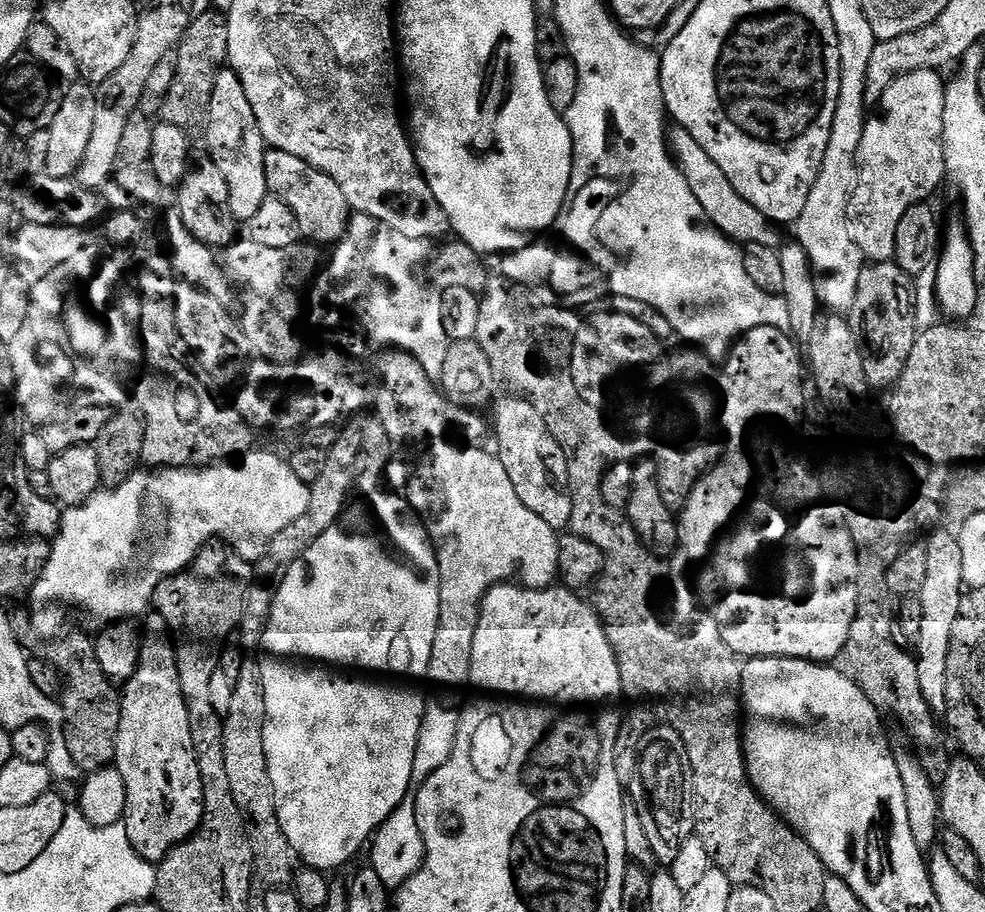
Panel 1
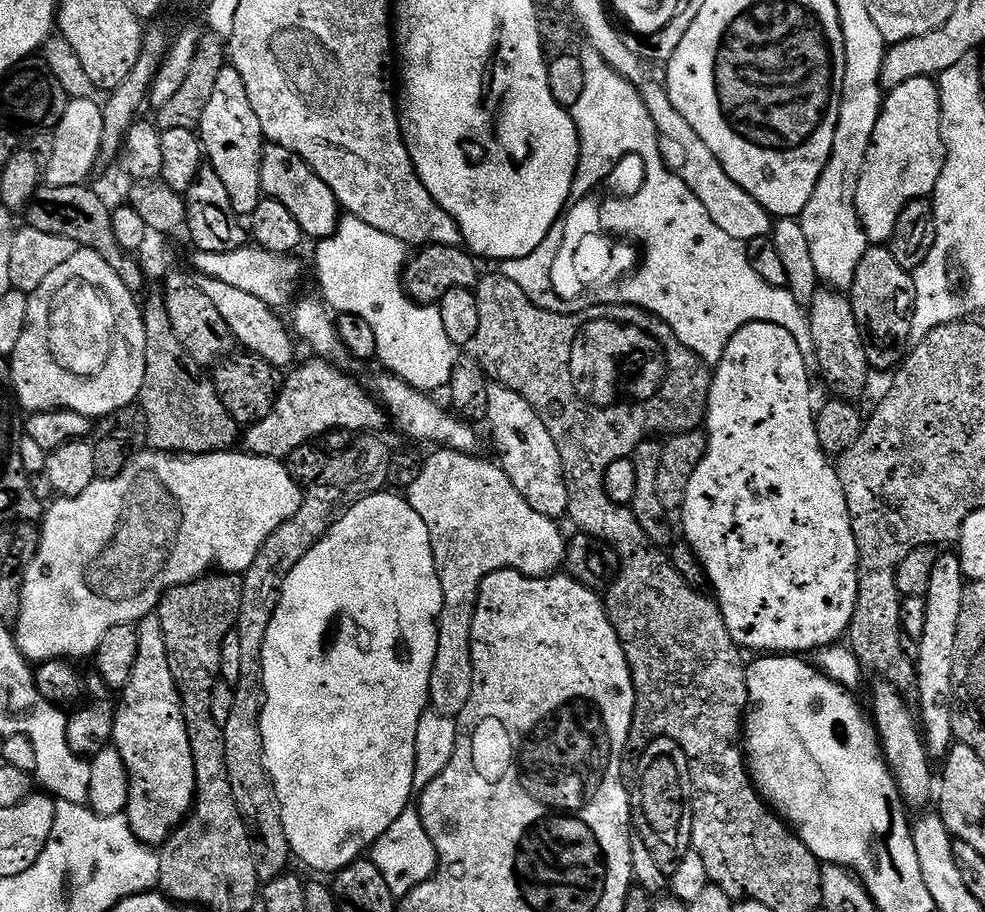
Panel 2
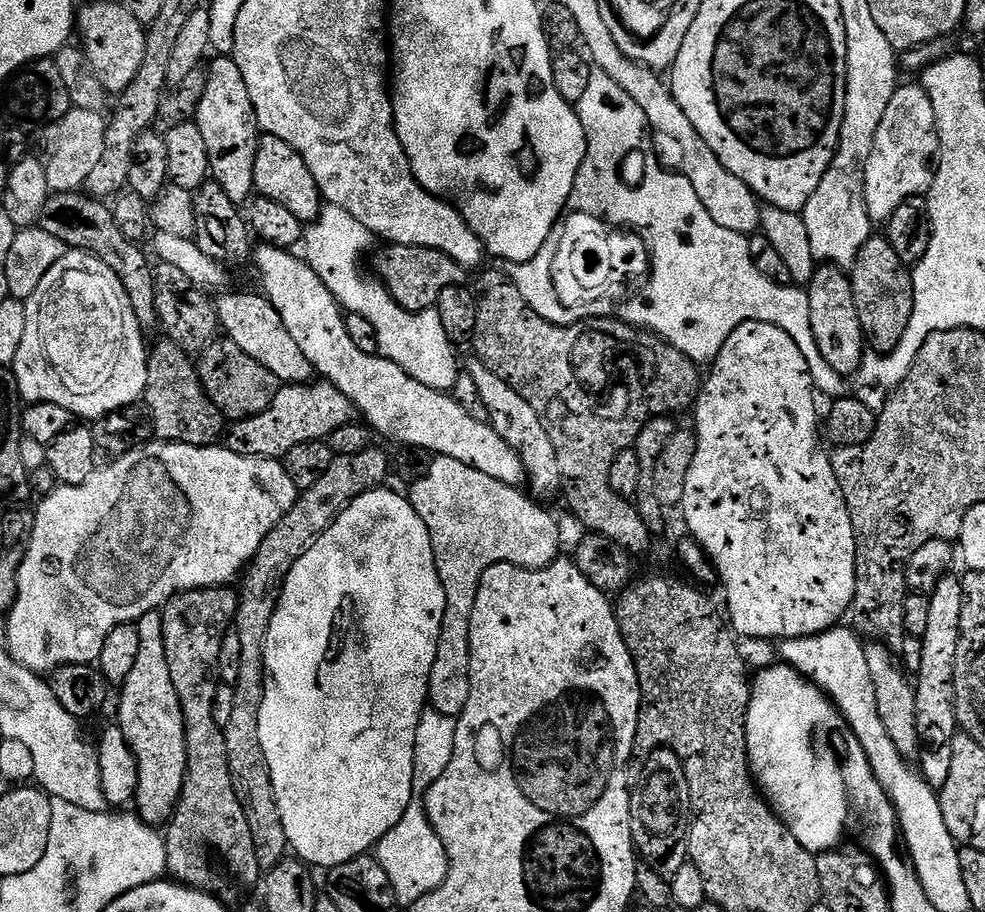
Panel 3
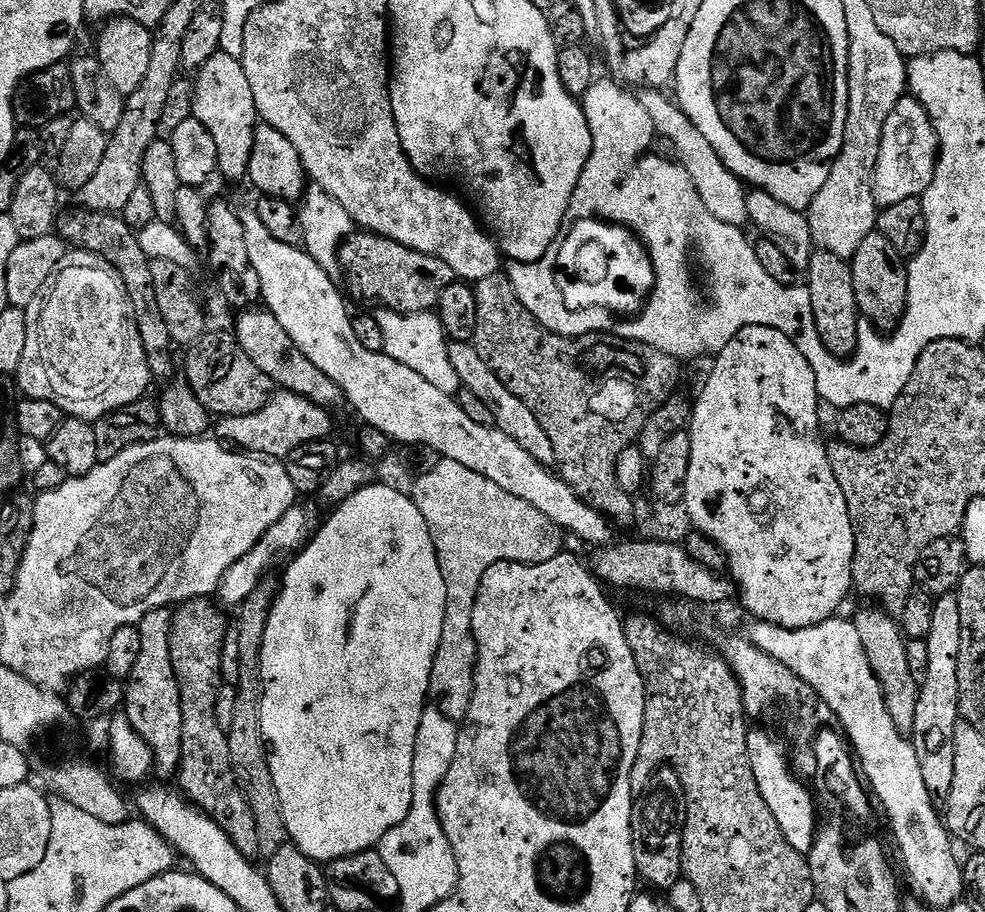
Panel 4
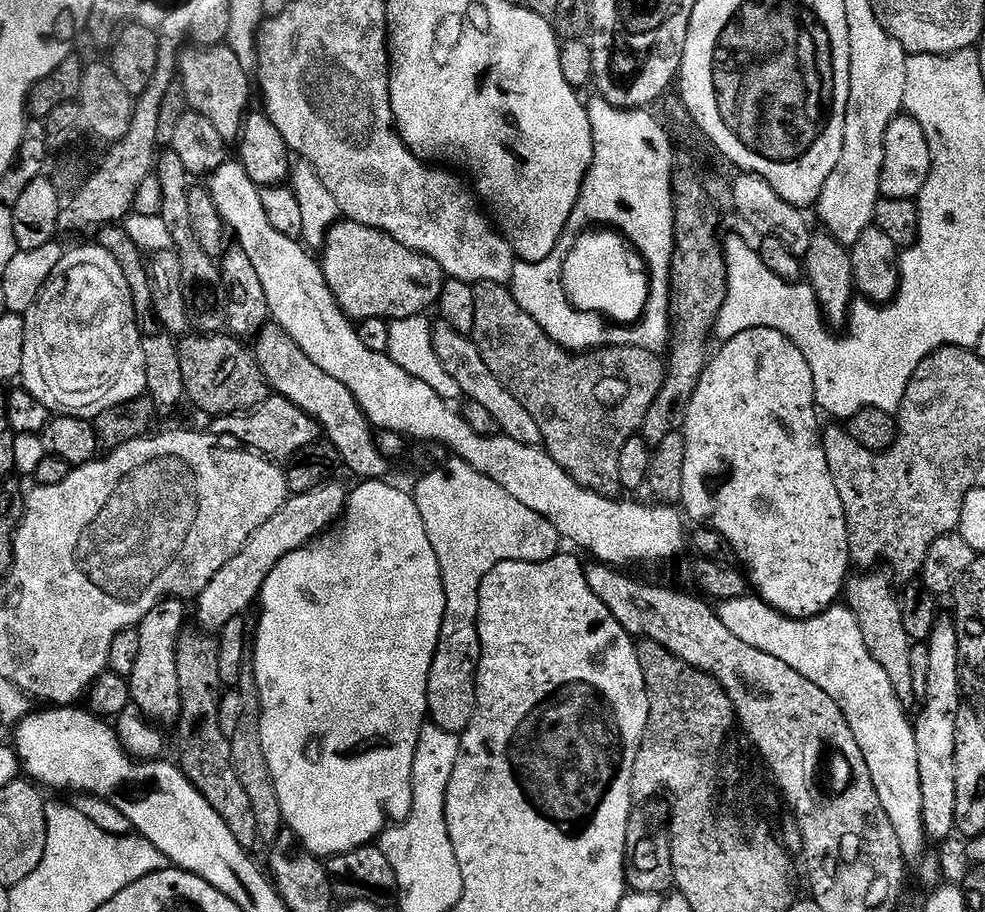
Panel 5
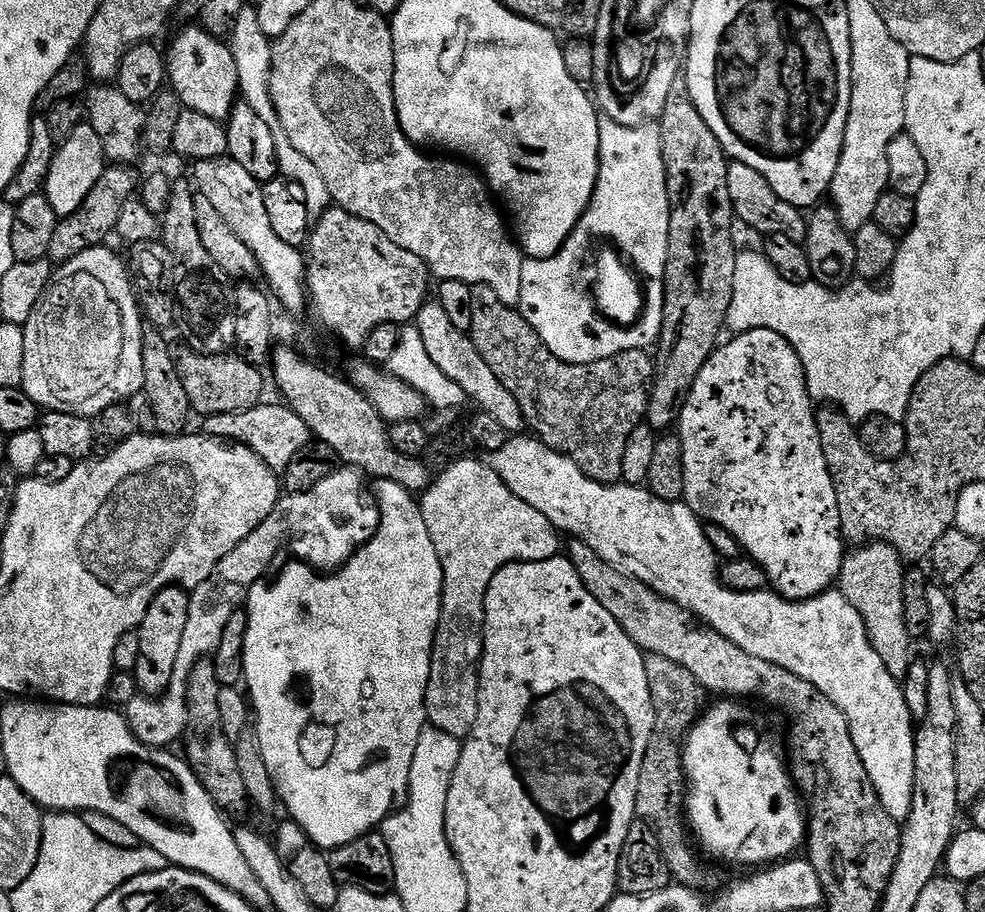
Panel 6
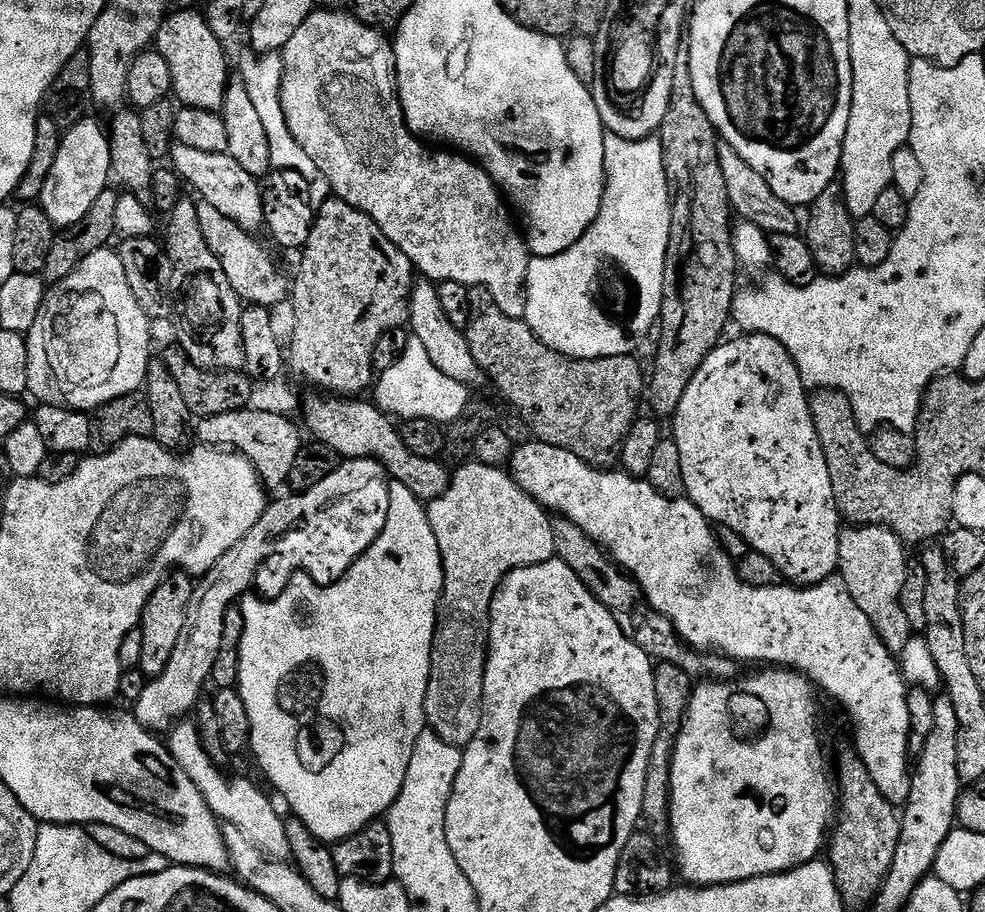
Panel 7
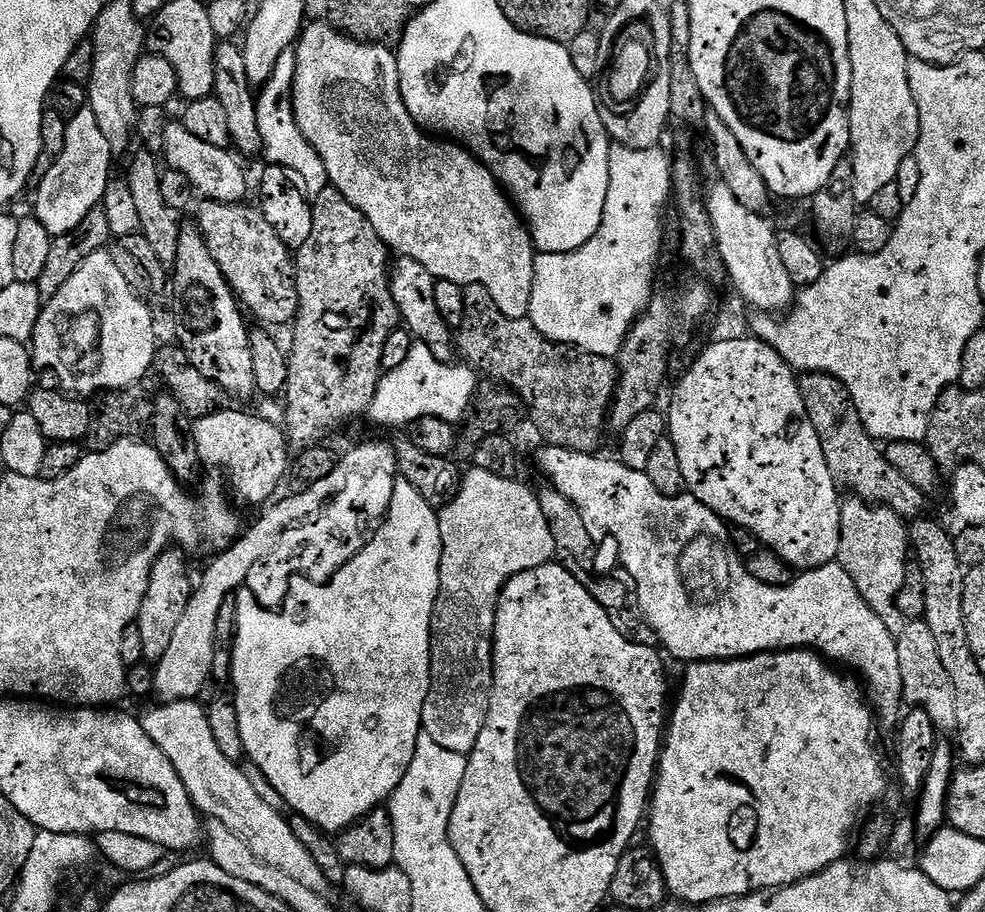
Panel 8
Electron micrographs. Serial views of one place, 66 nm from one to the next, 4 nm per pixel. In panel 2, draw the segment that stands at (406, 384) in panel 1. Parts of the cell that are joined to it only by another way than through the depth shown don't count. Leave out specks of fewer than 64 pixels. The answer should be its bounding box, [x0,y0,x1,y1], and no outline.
[242,358,386,461]

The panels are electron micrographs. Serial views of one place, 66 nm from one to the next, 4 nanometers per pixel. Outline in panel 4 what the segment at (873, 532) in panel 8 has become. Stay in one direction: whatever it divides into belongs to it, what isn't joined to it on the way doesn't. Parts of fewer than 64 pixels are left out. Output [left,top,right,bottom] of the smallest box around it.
[854,606,921,733]

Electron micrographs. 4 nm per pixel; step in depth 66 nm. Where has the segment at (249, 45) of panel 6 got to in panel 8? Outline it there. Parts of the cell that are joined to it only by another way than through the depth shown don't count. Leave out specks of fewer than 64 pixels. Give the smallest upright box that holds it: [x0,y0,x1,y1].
[256,54,329,198]

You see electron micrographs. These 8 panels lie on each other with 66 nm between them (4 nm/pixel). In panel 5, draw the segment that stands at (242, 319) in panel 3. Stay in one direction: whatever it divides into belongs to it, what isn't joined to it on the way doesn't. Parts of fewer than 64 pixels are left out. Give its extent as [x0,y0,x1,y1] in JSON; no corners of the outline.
[254,322,390,481]

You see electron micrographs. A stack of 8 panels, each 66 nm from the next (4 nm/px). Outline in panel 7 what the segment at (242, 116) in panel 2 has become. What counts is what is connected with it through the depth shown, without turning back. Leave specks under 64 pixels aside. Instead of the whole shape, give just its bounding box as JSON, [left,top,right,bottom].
[154,11,230,112]

